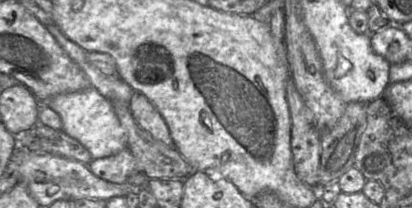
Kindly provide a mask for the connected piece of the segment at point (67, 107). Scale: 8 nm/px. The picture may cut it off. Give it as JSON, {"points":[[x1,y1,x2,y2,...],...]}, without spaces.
{"points":[[87,89,59,94,42,103,58,113,62,130,78,140,90,153,92,159,114,155,127,148,126,132,120,124,112,103,97,89]]}

